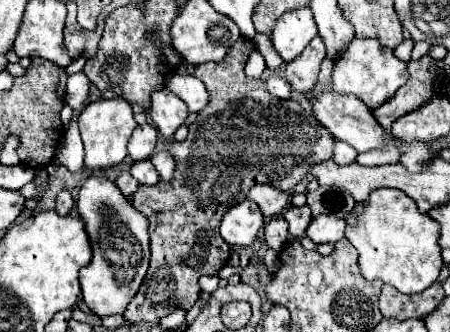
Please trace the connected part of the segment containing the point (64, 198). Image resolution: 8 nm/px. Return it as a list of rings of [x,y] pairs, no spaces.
[[[62,189],[56,197],[56,211],[60,211],[60,215],[68,215],[72,213],[72,209],[74,209],[74,199],[68,189]]]

